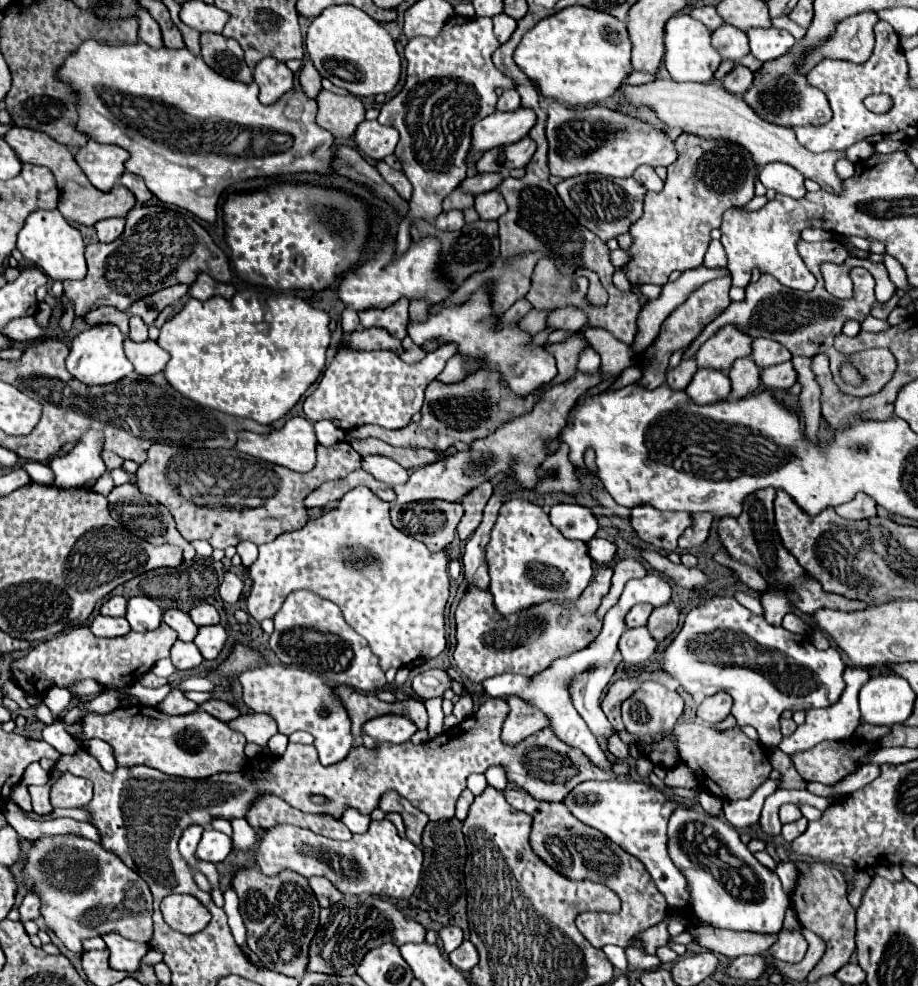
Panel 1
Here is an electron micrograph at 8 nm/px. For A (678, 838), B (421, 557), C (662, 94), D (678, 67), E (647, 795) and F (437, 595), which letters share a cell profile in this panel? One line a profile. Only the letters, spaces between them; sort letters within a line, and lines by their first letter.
A
B F
C
D
E

